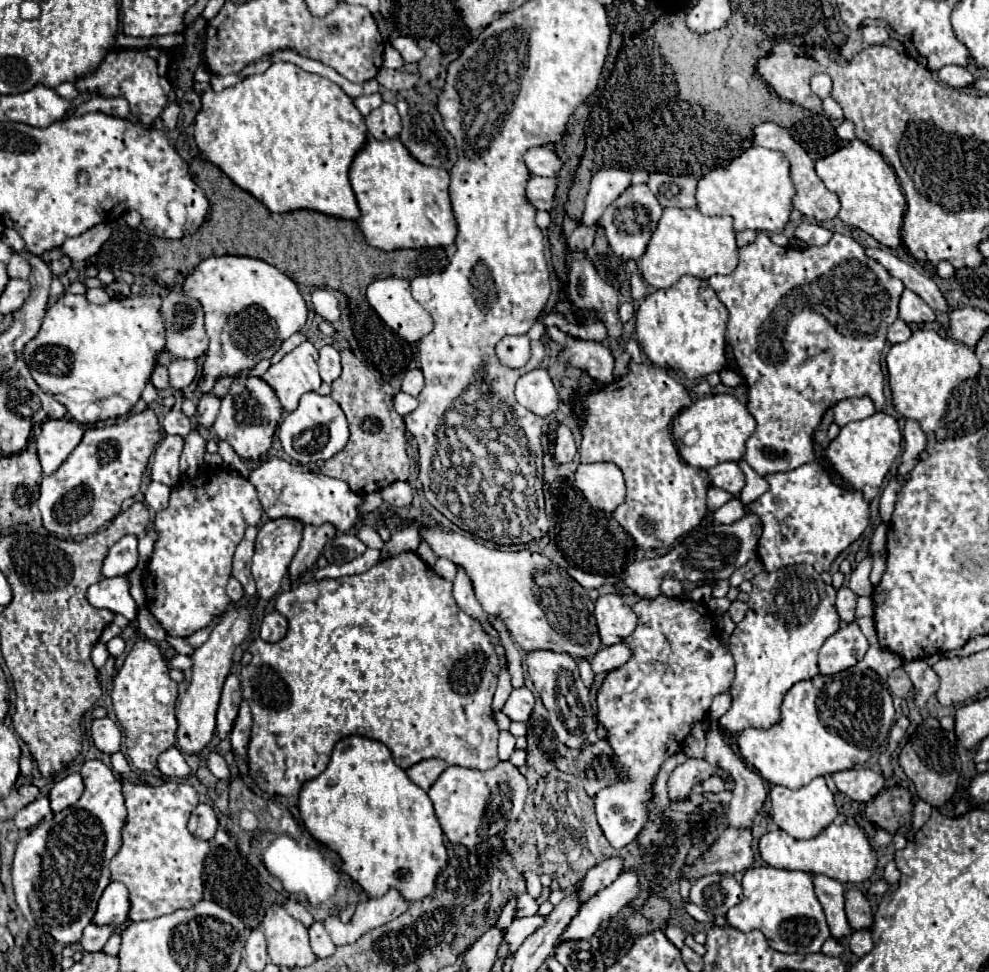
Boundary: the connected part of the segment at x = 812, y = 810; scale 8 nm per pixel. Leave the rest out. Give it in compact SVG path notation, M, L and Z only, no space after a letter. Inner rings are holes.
M823 777L813 779L809 785L793 791L787 789L783 785L773 785L769 791L769 799L771 799L771 817L773 821L791 837L795 839L809 839L809 837L817 837L817 833L821 833L821 829L825 829L825 825L829 825L835 817L837 817L837 807L833 801L833 793L829 791L827 783Z

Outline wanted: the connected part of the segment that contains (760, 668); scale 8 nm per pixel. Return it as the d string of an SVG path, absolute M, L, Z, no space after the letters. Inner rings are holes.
M791 565L779 569L777 573L761 571L751 579L753 591L749 599L749 611L743 621L737 623L735 631L731 633L729 649L735 659L735 681L729 689L731 695L731 709L719 719L719 727L727 733L741 733L749 727L753 729L769 729L779 721L779 707L783 695L803 679L813 679L817 669L817 653L827 637L831 637L839 629L837 609L833 609L835 589L817 575L817 571L809 565Z

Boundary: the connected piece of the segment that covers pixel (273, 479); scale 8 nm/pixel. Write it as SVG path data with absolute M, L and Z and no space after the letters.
M265 459L251 471L249 481L255 485L263 513L269 519L277 517L293 517L303 521L305 525L323 525L331 523L337 531L345 533L351 527L361 523L359 505L363 503L363 497L353 493L349 485L341 479L327 477L323 473L311 473L307 467L289 463L283 459Z

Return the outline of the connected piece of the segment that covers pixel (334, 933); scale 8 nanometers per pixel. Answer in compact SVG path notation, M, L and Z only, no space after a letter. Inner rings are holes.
M389 889L379 899L359 901L353 917L347 923L331 915L323 921L323 925L335 945L347 945L347 943L357 941L363 933L397 919L401 913L405 913L407 905L409 903L395 889Z

